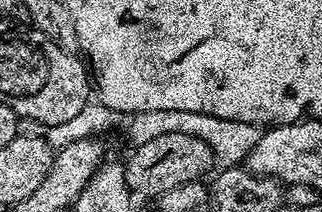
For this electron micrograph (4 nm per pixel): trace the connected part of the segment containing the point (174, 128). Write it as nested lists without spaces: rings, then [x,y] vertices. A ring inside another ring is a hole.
[[[180,109],[171,111],[136,111],[129,116],[126,123],[126,135],[131,144],[152,141],[156,137],[164,137],[164,133],[188,133],[188,137],[200,137],[212,149],[217,162],[223,168],[237,167],[256,149],[263,128],[257,123],[248,121],[228,121],[224,117],[212,117],[208,113],[188,113]]]

